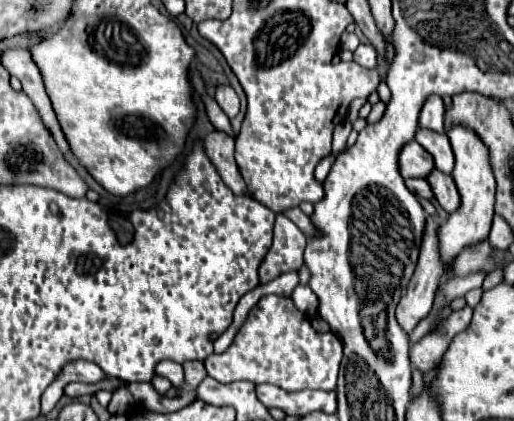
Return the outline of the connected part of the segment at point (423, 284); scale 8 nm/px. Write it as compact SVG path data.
M427 215L427 221L425 221L425 233L423 233L423 241L421 241L421 251L419 251L419 263L417 263L417 269L409 281L409 287L407 287L407 295L399 301L397 305L397 321L399 325L411 333L415 329L415 325L431 311L431 305L433 305L433 297L435 297L435 291L441 283L441 273L443 273L443 267L441 267L441 247L439 247L439 227L441 223L437 221L439 217L437 215Z

